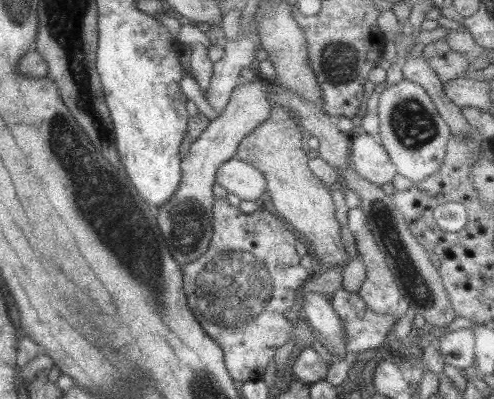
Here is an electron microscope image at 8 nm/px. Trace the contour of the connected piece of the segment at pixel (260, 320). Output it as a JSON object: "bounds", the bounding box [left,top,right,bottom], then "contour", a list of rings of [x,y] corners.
{"bounds":[181,197,315,382],"contour":[[[214,197],[212,205],[212,234],[209,240],[209,245],[206,247],[204,253],[200,257],[195,258],[192,262],[187,262],[184,266],[181,266],[181,275],[183,282],[183,291],[186,295],[186,300],[188,306],[191,308],[192,314],[199,322],[199,325],[203,328],[203,331],[222,349],[223,361],[225,364],[225,369],[231,376],[231,379],[238,382],[244,382],[250,378],[262,379],[264,370],[268,366],[267,362],[271,362],[274,356],[274,352],[284,346],[288,340],[294,339],[297,348],[302,345],[310,345],[315,338],[312,335],[310,325],[306,324],[306,319],[303,319],[302,314],[299,314],[297,321],[292,323],[284,317],[282,314],[287,314],[287,312],[292,308],[292,302],[294,302],[294,296],[296,296],[296,288],[308,283],[312,278],[312,273],[310,269],[305,269],[298,262],[300,262],[300,257],[294,250],[294,244],[297,239],[292,235],[292,229],[289,224],[286,224],[277,215],[272,215],[270,212],[266,211],[264,208],[259,208],[251,214],[243,214],[243,212],[237,207],[230,205],[225,198]]]}

